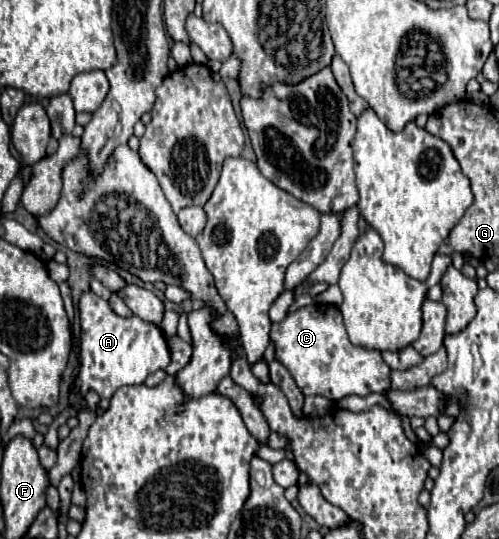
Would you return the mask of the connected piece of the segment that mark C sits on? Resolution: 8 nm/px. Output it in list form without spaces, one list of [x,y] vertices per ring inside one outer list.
[[[319,303],[319,305],[309,305],[309,307],[297,309],[295,313],[287,315],[285,321],[273,323],[271,341],[275,343],[275,359],[289,369],[291,377],[295,379],[295,383],[303,395],[321,395],[331,401],[339,401],[347,395],[365,397],[369,393],[383,393],[389,389],[389,373],[391,373],[389,365],[383,361],[383,357],[377,349],[359,347],[349,341],[341,311],[335,305]]]

